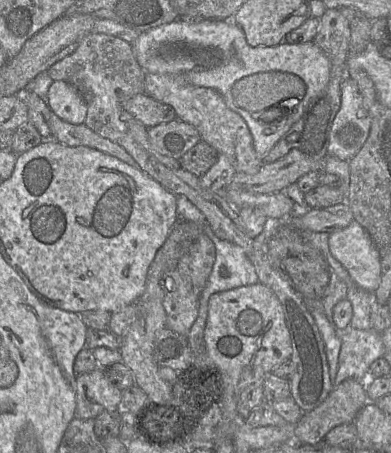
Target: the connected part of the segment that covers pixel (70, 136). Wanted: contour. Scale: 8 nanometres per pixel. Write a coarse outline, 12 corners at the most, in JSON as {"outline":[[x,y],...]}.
{"outline":[[51,113],[52,138],[85,146],[137,167],[120,145]]}

